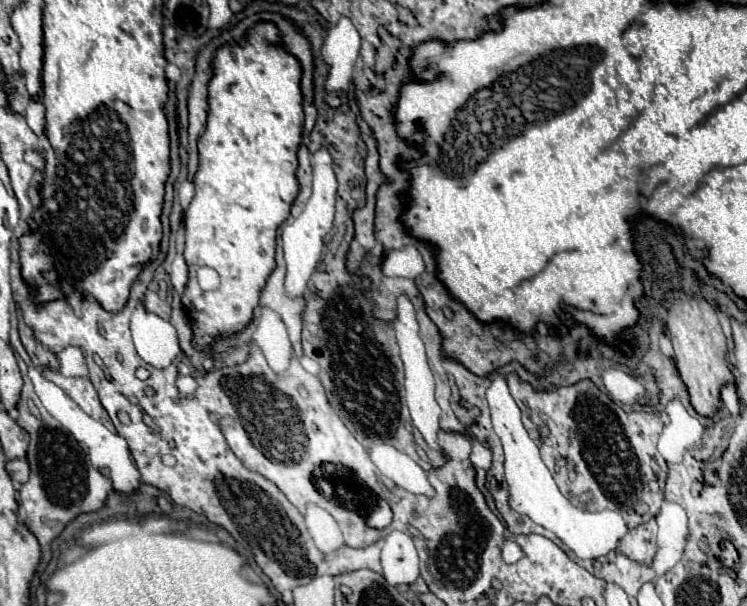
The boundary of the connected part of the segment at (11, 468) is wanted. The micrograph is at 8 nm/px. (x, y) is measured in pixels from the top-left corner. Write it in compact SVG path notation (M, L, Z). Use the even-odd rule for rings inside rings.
M9 460L7 462L7 472L13 480L17 480L21 484L29 480L29 464L25 460Z

